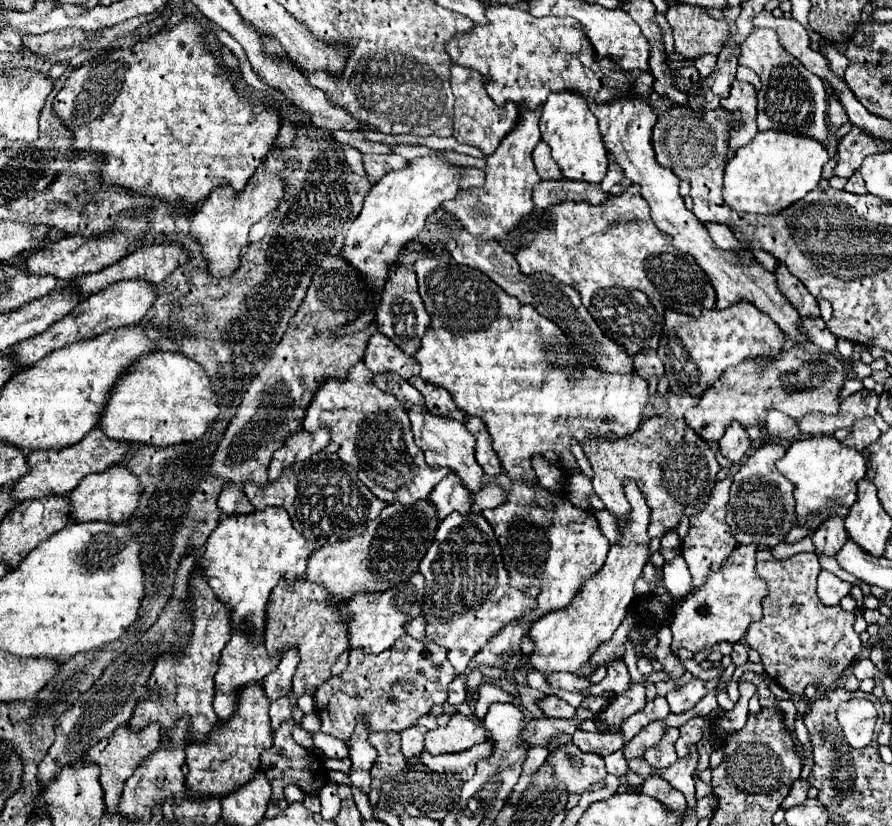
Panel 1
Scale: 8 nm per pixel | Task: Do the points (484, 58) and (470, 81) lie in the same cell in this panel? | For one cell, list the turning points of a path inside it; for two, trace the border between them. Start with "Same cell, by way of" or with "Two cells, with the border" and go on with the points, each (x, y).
Two cells, with the border (453, 62), (467, 68), (470, 67), (470, 69), (476, 70), (480, 75), (485, 76), (487, 78), (485, 90), (496, 105), (502, 105)

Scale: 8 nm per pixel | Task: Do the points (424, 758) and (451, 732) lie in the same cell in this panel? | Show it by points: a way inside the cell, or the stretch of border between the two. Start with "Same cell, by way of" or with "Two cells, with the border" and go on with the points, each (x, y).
Two cells, with the border (424, 750), (429, 751), (435, 756), (461, 753), (480, 743), (485, 743), (488, 739)

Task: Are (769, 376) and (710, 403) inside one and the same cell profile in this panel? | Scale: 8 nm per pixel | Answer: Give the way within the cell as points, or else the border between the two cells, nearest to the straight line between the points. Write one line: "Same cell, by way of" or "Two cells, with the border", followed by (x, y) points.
Same cell, by way of (738, 390)

